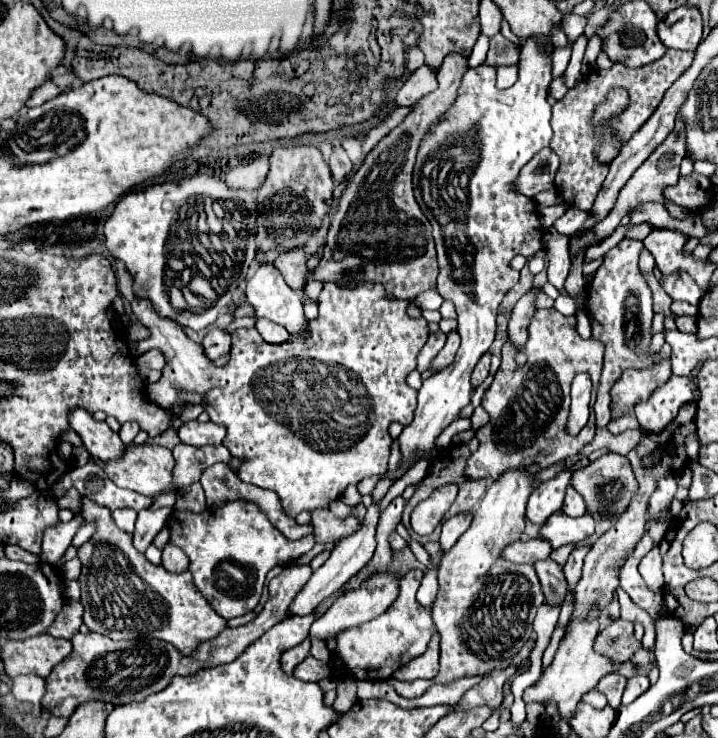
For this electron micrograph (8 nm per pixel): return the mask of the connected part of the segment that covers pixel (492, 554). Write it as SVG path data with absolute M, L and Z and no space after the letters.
M508 469L506 473L502 473L502 477L498 477L498 481L492 481L490 487L486 489L486 495L484 499L478 503L476 511L474 511L474 517L472 517L472 525L468 527L468 531L456 541L456 545L442 555L442 561L440 561L440 569L438 569L438 581L440 581L440 589L438 589L438 597L432 605L432 619L434 619L434 625L442 637L442 643L440 643L440 673L438 677L434 679L434 683L452 683L460 677L478 677L478 675L484 675L492 669L500 669L502 667L502 657L506 657L508 661L524 647L524 643L532 637L534 629L532 629L532 621L536 617L536 611L540 605L544 605L544 595L542 595L542 589L540 589L540 581L536 577L536 571L532 565L518 565L518 563L512 563L512 561L506 561L502 557L502 549L514 541L520 539L520 535L524 533L524 511L526 511L526 501L532 493L536 485L536 475L532 469Z

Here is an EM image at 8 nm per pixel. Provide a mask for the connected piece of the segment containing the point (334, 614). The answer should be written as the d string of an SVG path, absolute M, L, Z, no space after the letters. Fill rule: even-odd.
M384 573L384 575L376 575L376 577L370 577L368 581L364 581L360 585L360 589L356 591L350 591L346 593L344 597L338 597L334 601L334 605L322 615L318 617L312 627L310 627L310 633L308 637L310 639L320 639L320 641L328 641L330 637L336 637L338 633L346 631L346 629L352 629L352 627L358 627L358 625L364 625L368 623L370 619L378 617L380 613L384 613L392 601L398 597L398 577L400 575L394 575L394 573Z

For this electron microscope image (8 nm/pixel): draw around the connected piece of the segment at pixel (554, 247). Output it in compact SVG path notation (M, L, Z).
M556 229L544 231L544 249L542 251L548 257L547 279L562 293L566 293L564 282L571 266L569 247L570 237L560 235Z

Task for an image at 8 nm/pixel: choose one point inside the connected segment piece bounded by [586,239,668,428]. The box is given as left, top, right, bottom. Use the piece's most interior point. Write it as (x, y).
(619, 304)

